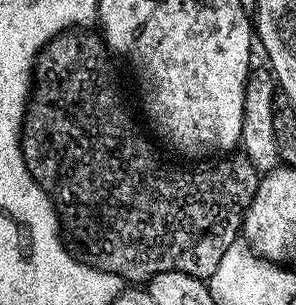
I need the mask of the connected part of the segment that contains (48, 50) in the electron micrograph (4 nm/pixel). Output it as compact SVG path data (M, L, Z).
M68 30L57 36L37 57L36 79L20 137L20 149L24 151L30 174L35 180L48 180L48 188L56 192L67 247L84 263L118 274L126 282L133 280L136 286L163 272L185 272L207 281L218 270L218 262L233 251L236 236L238 240L241 235L244 211L260 185L256 167L243 154L217 159L213 168L204 168L201 172L167 164L156 153L155 146L136 129L131 114L124 109L103 39L76 31Z

